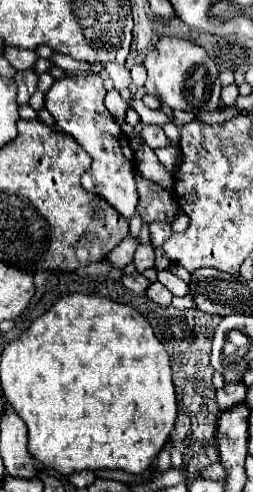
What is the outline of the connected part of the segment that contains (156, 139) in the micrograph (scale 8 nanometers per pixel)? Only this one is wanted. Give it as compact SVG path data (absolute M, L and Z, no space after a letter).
M143 125L141 137L143 137L143 141L145 141L151 149L157 149L157 147L165 147L165 145L169 145L169 141L167 141L167 137L165 137L161 125Z

